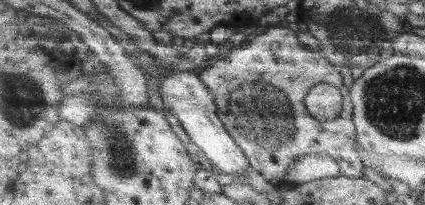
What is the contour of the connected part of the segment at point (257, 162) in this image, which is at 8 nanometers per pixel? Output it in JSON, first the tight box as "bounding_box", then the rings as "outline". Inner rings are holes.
{"bounding_box":[198,26,364,182],"outline":[[[270,26],[264,33],[252,40],[244,41],[241,46],[230,49],[229,55],[202,67],[198,74],[206,86],[213,92],[218,114],[234,141],[250,159],[250,165],[268,181],[276,179],[285,182],[286,174],[292,170],[298,158],[308,154],[328,154],[341,169],[341,174],[350,177],[364,177],[364,164],[357,148],[357,128],[353,121],[353,101],[351,89],[346,88],[340,75],[340,67],[332,64],[321,50],[309,50],[298,40],[296,32],[289,27]],[[320,83],[333,84],[343,94],[343,112],[334,119],[320,122],[309,113],[305,98],[313,86]]]}

